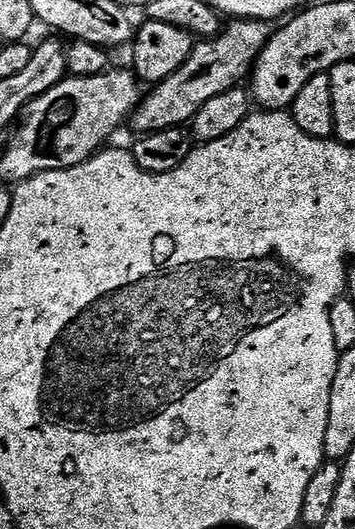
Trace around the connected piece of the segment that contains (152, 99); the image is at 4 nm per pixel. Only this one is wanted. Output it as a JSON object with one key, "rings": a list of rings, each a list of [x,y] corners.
{"rings":[[[238,18],[228,24],[231,25],[228,28],[226,25],[219,35],[196,43],[195,53],[185,62],[185,66],[181,66],[177,74],[165,78],[146,93],[133,117],[133,125],[139,134],[190,125],[205,102],[217,98],[217,94],[225,94],[225,90],[240,87],[250,77],[256,58],[271,38],[272,25],[265,20]]]}

